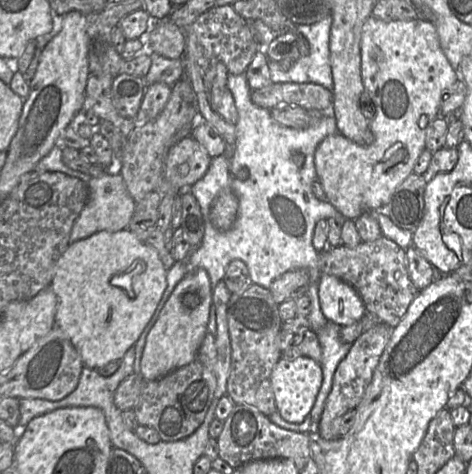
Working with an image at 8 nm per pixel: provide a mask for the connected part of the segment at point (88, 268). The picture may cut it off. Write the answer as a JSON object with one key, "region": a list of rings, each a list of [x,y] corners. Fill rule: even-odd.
{"region":[[[100,231],[88,238],[70,243],[56,264],[55,274],[50,283],[57,296],[55,328],[61,329],[78,351],[84,367],[94,369],[112,361],[121,361],[126,352],[139,340],[167,288],[167,269],[155,248],[140,240],[132,231]],[[136,262],[143,262],[145,269],[133,279],[134,298],[128,292],[113,286],[111,280],[117,274],[128,271]]]}

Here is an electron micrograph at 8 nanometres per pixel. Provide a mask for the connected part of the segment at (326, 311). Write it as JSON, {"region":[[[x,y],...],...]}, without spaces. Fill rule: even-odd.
{"region":[[[322,274],[318,282],[321,311],[328,321],[349,326],[366,314],[362,299],[348,283],[328,274]]]}

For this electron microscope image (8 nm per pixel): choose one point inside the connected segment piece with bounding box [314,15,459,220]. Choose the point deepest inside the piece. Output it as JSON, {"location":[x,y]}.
{"location":[405,73]}

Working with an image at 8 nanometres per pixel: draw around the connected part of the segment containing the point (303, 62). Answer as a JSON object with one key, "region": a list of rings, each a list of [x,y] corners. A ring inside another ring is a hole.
{"region":[[[328,14],[321,21],[311,25],[295,25],[290,30],[296,30],[309,42],[310,51],[307,56],[296,60],[288,70],[283,70],[278,62],[268,59],[271,80],[273,83],[314,83],[321,85],[333,92],[334,81],[330,59],[330,36],[333,18]]]}

